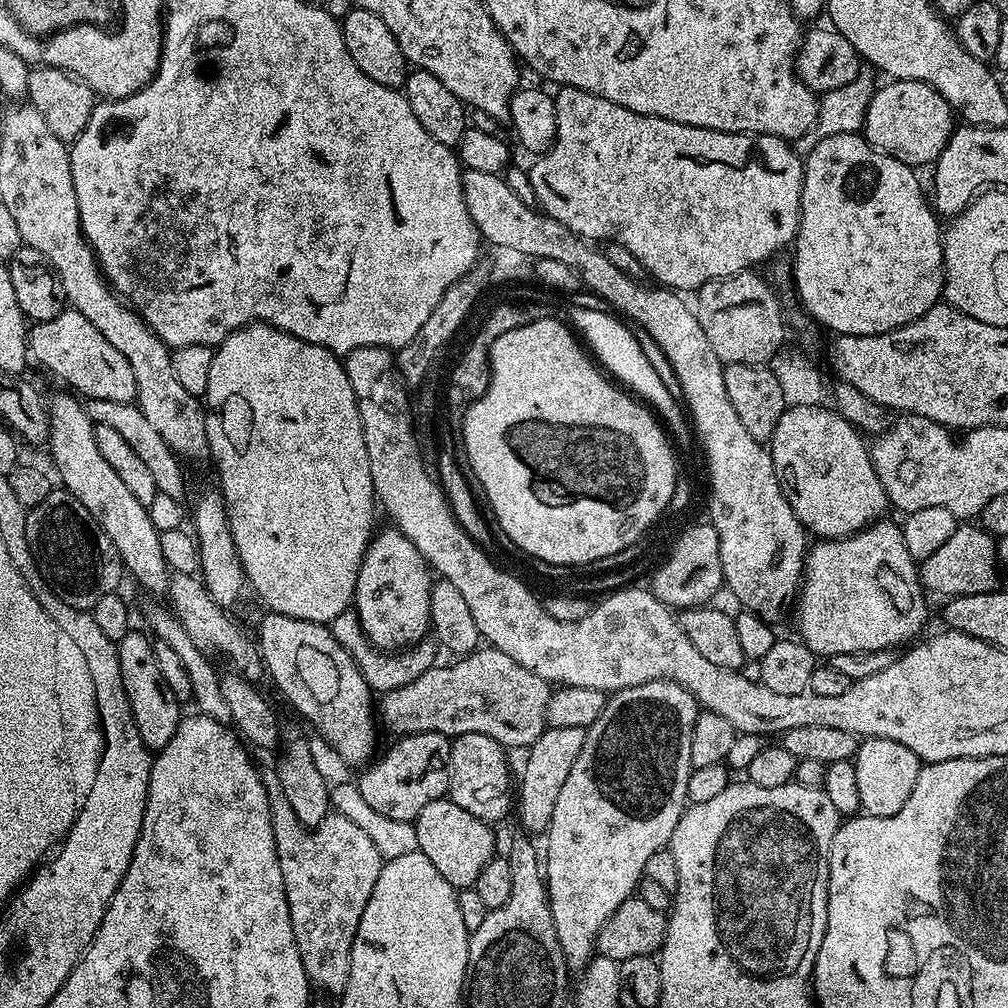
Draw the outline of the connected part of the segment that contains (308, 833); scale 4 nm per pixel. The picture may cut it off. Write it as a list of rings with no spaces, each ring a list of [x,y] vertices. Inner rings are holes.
[[[265,767],[260,777],[270,802],[270,826],[274,830],[278,866],[282,870],[286,902],[290,906],[290,926],[294,930],[294,942],[298,946],[302,966],[308,975],[308,983],[313,989],[321,988],[333,998],[339,998],[344,995],[344,987],[350,978],[350,954],[358,922],[362,922],[362,910],[366,910],[366,902],[370,902],[370,894],[374,894],[374,882],[378,882],[382,863],[378,846],[374,846],[374,842],[370,842],[367,834],[358,830],[358,826],[350,822],[350,818],[335,814],[327,816],[316,828],[302,826],[286,794],[282,794],[275,767]]]

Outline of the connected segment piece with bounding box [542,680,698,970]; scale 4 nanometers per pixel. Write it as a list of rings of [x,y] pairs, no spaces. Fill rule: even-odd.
[[[651,680],[642,682],[638,686],[624,688],[621,692],[611,693],[604,704],[602,714],[586,730],[586,743],[582,746],[582,754],[578,754],[578,762],[570,769],[570,775],[562,785],[558,794],[558,803],[554,805],[554,818],[550,822],[546,839],[548,839],[548,856],[543,861],[544,878],[548,886],[548,905],[554,918],[554,930],[558,934],[558,942],[568,958],[568,967],[572,970],[583,970],[592,960],[596,952],[596,939],[602,926],[626,902],[628,897],[637,891],[638,885],[645,875],[644,872],[651,862],[652,856],[669,847],[674,826],[682,818],[688,804],[688,779],[692,773],[692,759],[690,758],[690,738],[694,734],[694,724],[698,715],[696,699],[686,689],[678,686],[673,680]]]

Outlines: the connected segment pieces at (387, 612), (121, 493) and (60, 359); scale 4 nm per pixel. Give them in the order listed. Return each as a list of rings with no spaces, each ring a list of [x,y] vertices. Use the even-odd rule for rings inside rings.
[[[387,526],[375,533],[368,542],[368,549],[358,570],[358,586],[354,611],[360,620],[366,638],[381,652],[395,654],[419,644],[429,635],[430,594],[434,573],[418,554],[414,542],[394,526]]]
[[[58,392],[54,393],[50,399],[47,401],[48,405],[48,442],[46,445],[47,451],[52,451],[52,460],[56,463],[56,472],[55,475],[58,477],[60,475],[60,480],[62,483],[63,491],[69,492],[70,494],[74,494],[74,498],[78,498],[78,502],[82,502],[82,506],[86,506],[86,510],[90,510],[90,514],[94,518],[94,522],[98,522],[98,526],[102,531],[106,534],[106,538],[110,538],[110,542],[114,546],[114,550],[118,555],[120,555],[120,563],[123,564],[125,573],[130,577],[133,576],[134,579],[137,580],[138,583],[141,584],[142,587],[145,588],[148,592],[160,592],[160,594],[167,593],[168,590],[168,578],[170,575],[170,569],[168,567],[168,563],[166,562],[166,558],[162,558],[162,542],[160,541],[160,533],[157,532],[156,527],[154,526],[154,522],[150,522],[150,514],[148,513],[148,509],[142,502],[138,502],[138,498],[134,498],[134,494],[130,494],[130,490],[123,484],[122,478],[118,478],[117,472],[112,469],[107,463],[106,458],[102,458],[102,454],[98,451],[98,442],[94,442],[94,434],[96,433],[95,427],[92,423],[92,419],[86,414],[86,410],[83,405],[78,401],[78,403],[74,400],[75,397],[69,396],[68,398],[64,394],[60,394]]]
[[[71,306],[65,307],[58,318],[31,325],[28,351],[35,363],[37,360],[46,371],[65,380],[73,388],[73,393],[81,392],[88,400],[131,404],[136,399],[134,370],[130,370],[130,362],[126,362],[126,354],[120,353],[115,346],[110,346],[110,342],[106,342],[105,336],[95,328],[94,322],[90,322],[90,318]]]

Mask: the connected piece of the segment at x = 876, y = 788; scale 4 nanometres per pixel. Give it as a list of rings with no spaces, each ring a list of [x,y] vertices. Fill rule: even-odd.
[[[886,738],[861,739],[856,749],[854,763],[860,806],[869,816],[898,814],[898,810],[906,806],[906,798],[910,798],[910,790],[914,790],[914,782],[918,782],[918,774],[922,767],[922,761],[914,754],[914,750],[906,750],[902,742]]]

